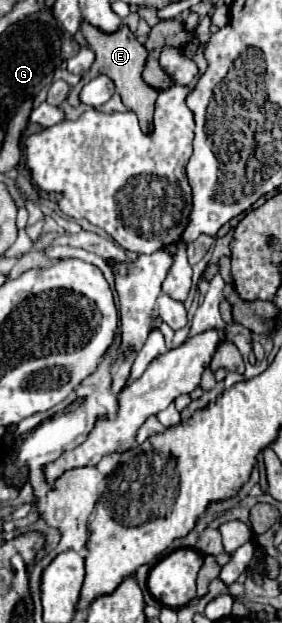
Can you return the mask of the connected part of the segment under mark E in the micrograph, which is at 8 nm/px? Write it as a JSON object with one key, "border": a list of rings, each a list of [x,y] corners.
{"border":[[[83,21],[81,23],[81,33],[85,35],[89,47],[97,55],[95,63],[91,67],[91,77],[101,75],[101,73],[111,77],[115,87],[117,87],[117,93],[123,99],[123,105],[139,117],[141,129],[149,131],[151,129],[151,119],[153,119],[153,105],[155,105],[155,99],[157,99],[159,93],[153,87],[149,87],[141,77],[141,73],[145,69],[145,63],[147,63],[147,49],[135,39],[135,35],[129,31],[127,25],[121,25],[117,33],[105,33],[99,27],[93,27],[91,23]]]}

